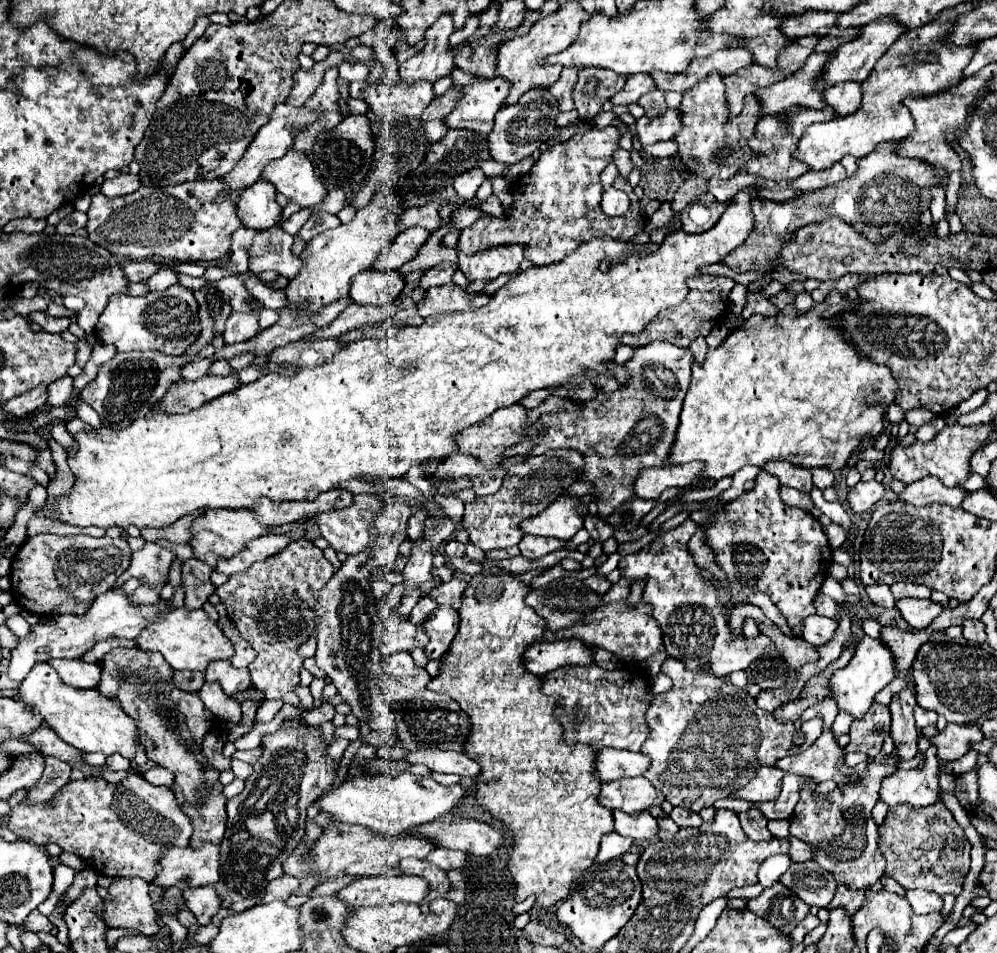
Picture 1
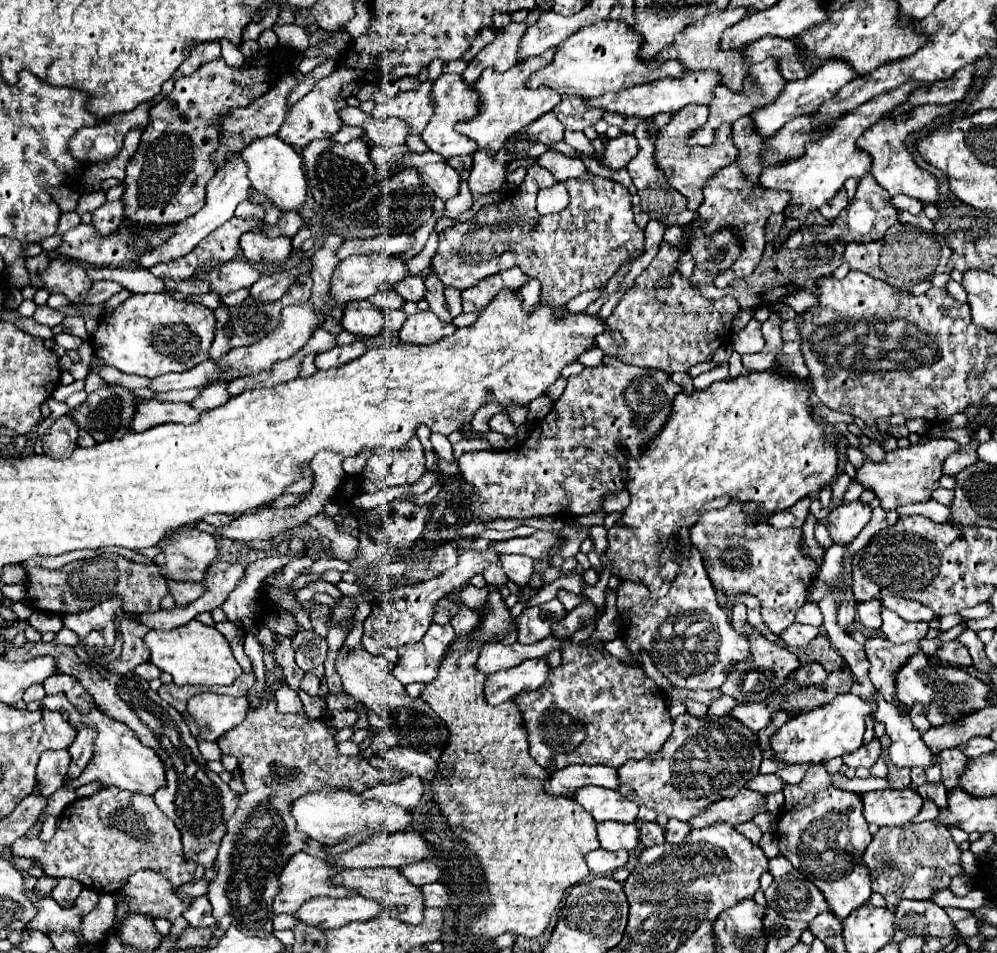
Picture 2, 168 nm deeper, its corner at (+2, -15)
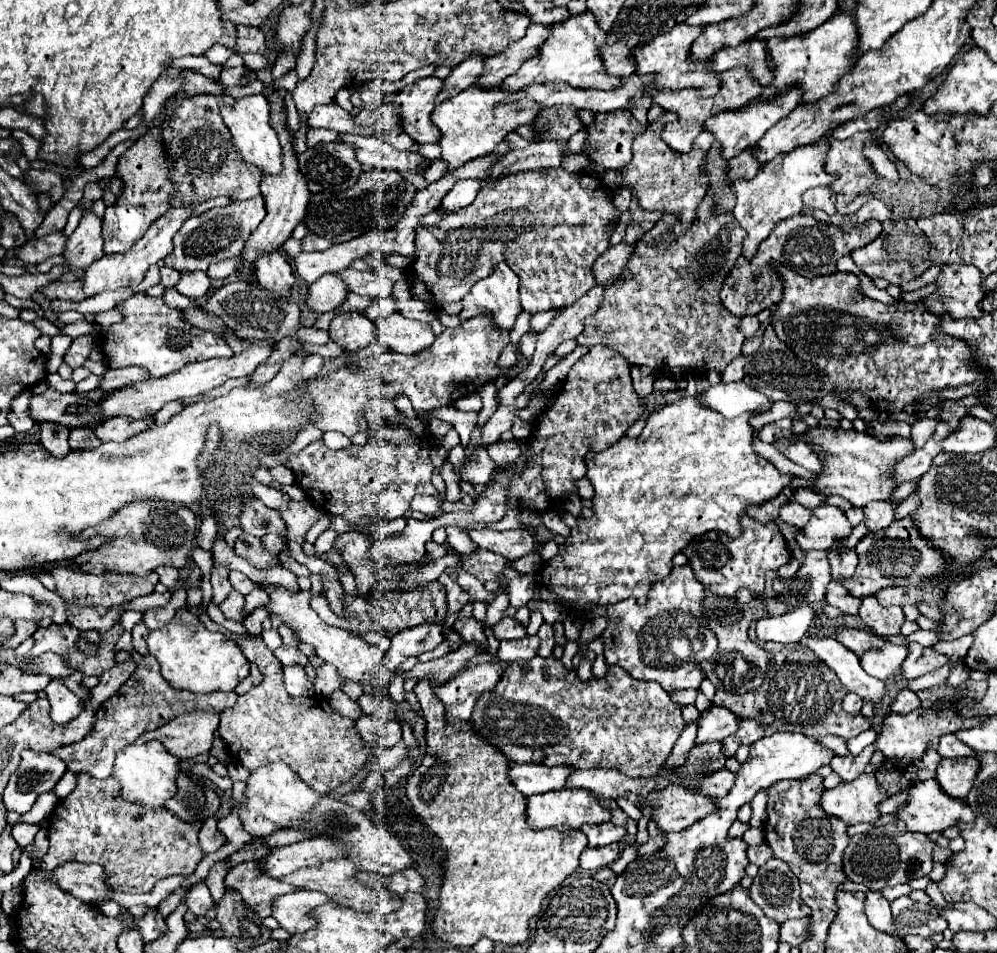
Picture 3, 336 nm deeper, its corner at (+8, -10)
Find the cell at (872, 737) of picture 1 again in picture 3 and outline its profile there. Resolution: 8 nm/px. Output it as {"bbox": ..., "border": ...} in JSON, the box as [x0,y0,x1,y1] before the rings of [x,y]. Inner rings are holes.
{"bbox":[831,744,875,780],"border":[[[871,744],[857,756],[851,756],[851,754],[849,756],[835,756],[833,762],[831,762],[831,768],[843,780],[855,780],[855,778],[859,778],[863,774],[863,770],[869,764],[873,752],[875,752],[875,746]]]}

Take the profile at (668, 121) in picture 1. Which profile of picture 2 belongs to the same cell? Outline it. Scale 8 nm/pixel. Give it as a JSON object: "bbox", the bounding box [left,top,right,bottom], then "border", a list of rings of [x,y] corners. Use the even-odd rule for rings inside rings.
{"bbox":[599,135,637,169],"border":[[[619,135],[615,139],[607,139],[605,151],[599,153],[599,163],[607,169],[623,169],[637,155],[637,139],[633,135]]]}

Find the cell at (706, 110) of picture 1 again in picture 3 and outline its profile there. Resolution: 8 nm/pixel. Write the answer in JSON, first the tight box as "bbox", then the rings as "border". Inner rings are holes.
{"bbox":[621,112,715,230],"border":[[[666,112],[661,120],[657,120],[643,134],[639,134],[633,140],[633,160],[621,172],[623,172],[623,184],[637,192],[639,204],[645,210],[661,210],[667,214],[675,214],[681,230],[687,230],[695,218],[695,210],[701,206],[707,192],[705,184],[709,184],[709,176],[701,170],[701,164],[715,138],[711,132],[703,132],[689,154],[675,152],[663,142],[661,132],[665,124],[677,119],[677,114]]]}

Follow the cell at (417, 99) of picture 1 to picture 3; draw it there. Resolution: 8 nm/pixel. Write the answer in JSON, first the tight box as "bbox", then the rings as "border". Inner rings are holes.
{"bbox":[309,102,363,134],"border":[[[331,102],[327,106],[315,106],[313,112],[309,114],[309,124],[313,128],[329,128],[329,130],[337,130],[341,134],[363,132],[363,128],[355,124],[351,112],[343,110],[337,102]]]}

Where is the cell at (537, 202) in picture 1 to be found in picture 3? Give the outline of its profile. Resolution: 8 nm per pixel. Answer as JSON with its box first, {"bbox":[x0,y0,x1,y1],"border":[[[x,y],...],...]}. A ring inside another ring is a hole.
{"bbox":[409,168,621,314],"border":[[[563,168],[517,172],[511,178],[503,178],[493,188],[483,186],[473,204],[447,214],[439,224],[417,226],[415,262],[409,270],[411,292],[433,306],[457,302],[475,282],[489,276],[491,270],[505,260],[521,278],[519,296],[525,312],[537,314],[573,304],[597,284],[593,262],[611,246],[609,230],[613,226],[613,218],[621,214],[601,182],[589,178],[591,176],[583,172],[567,172]]]}

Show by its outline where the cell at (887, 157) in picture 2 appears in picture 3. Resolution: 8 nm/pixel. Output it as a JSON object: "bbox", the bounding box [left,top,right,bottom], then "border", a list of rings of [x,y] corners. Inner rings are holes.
{"bbox":[825,132,879,200],"border":[[[857,132],[847,140],[833,138],[833,146],[829,148],[825,170],[839,174],[837,182],[833,184],[833,190],[843,192],[847,200],[863,196],[879,180],[879,174],[875,172],[873,164],[863,154],[865,142],[869,140],[875,142],[875,132]]]}

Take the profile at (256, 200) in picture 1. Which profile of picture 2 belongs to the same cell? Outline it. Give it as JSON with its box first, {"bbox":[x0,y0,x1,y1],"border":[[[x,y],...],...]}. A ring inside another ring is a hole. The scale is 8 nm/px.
{"bbox":[241,231,293,267],"border":[[[251,231],[241,237],[243,257],[251,263],[263,267],[281,267],[293,253],[289,237],[275,237],[269,239],[261,231]]]}

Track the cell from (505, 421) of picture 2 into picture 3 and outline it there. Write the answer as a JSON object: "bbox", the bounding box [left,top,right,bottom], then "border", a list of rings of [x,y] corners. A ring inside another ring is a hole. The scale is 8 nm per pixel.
{"bbox":[431,406,479,446],"border":[[[447,406],[447,408],[434,410],[431,416],[435,416],[441,420],[447,420],[459,432],[461,446],[469,446],[471,432],[473,432],[473,428],[477,426],[477,420],[479,420],[479,412],[459,412],[453,406]]]}

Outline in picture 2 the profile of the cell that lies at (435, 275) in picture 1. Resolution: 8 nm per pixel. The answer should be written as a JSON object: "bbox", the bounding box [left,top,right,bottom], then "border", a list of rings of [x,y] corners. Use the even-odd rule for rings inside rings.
{"bbox":[393,277,425,301],"border":[[[405,277],[403,281],[395,283],[393,291],[397,291],[403,301],[421,301],[425,297],[425,283],[421,277]]]}

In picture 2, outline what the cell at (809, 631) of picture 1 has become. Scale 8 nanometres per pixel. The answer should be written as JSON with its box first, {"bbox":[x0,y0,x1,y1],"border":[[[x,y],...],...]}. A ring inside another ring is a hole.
{"bbox":[779,623,819,647],"border":[[[793,623],[791,627],[787,627],[787,631],[781,631],[779,633],[779,639],[785,641],[787,647],[803,647],[803,645],[811,643],[817,635],[819,635],[819,629],[817,627]]]}

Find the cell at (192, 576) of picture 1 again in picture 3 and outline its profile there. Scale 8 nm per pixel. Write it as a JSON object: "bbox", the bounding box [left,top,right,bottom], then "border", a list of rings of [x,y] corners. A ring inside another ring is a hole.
{"bbox":[155,566,179,590],"border":[[[161,566],[161,568],[157,568],[155,572],[159,574],[159,582],[165,584],[169,590],[173,590],[173,588],[177,586],[177,582],[179,582],[179,572],[177,572],[175,568],[171,568],[171,566]]]}

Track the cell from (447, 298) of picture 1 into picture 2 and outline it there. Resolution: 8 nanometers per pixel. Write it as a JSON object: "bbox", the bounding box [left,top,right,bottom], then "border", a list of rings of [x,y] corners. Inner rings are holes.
{"bbox":[399,311,455,345],"border":[[[419,311],[411,317],[405,319],[399,339],[401,343],[411,343],[411,345],[429,345],[435,343],[443,337],[449,337],[455,331],[451,323],[443,323],[437,319],[433,311]]]}

